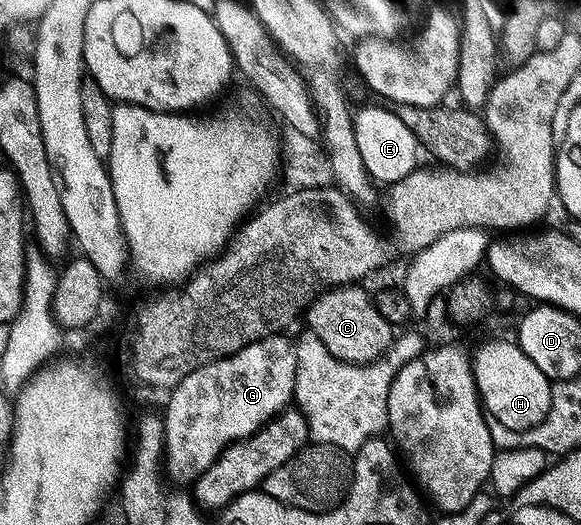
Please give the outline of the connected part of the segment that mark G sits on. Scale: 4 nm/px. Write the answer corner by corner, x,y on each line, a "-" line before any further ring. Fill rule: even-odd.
286,335
265,337
219,361
208,363
192,375
188,375
173,388
167,397
166,411
162,413
165,439
163,441
164,473
169,482
189,486
223,451
232,443
243,441
277,417
294,401
294,380
296,379
295,342

